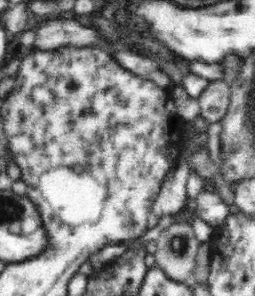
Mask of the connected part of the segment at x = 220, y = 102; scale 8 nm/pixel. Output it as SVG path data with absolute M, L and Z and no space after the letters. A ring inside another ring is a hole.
M223 79L208 81L205 89L195 97L201 108L200 115L210 123L222 121L229 112L231 94L230 84L227 81Z

